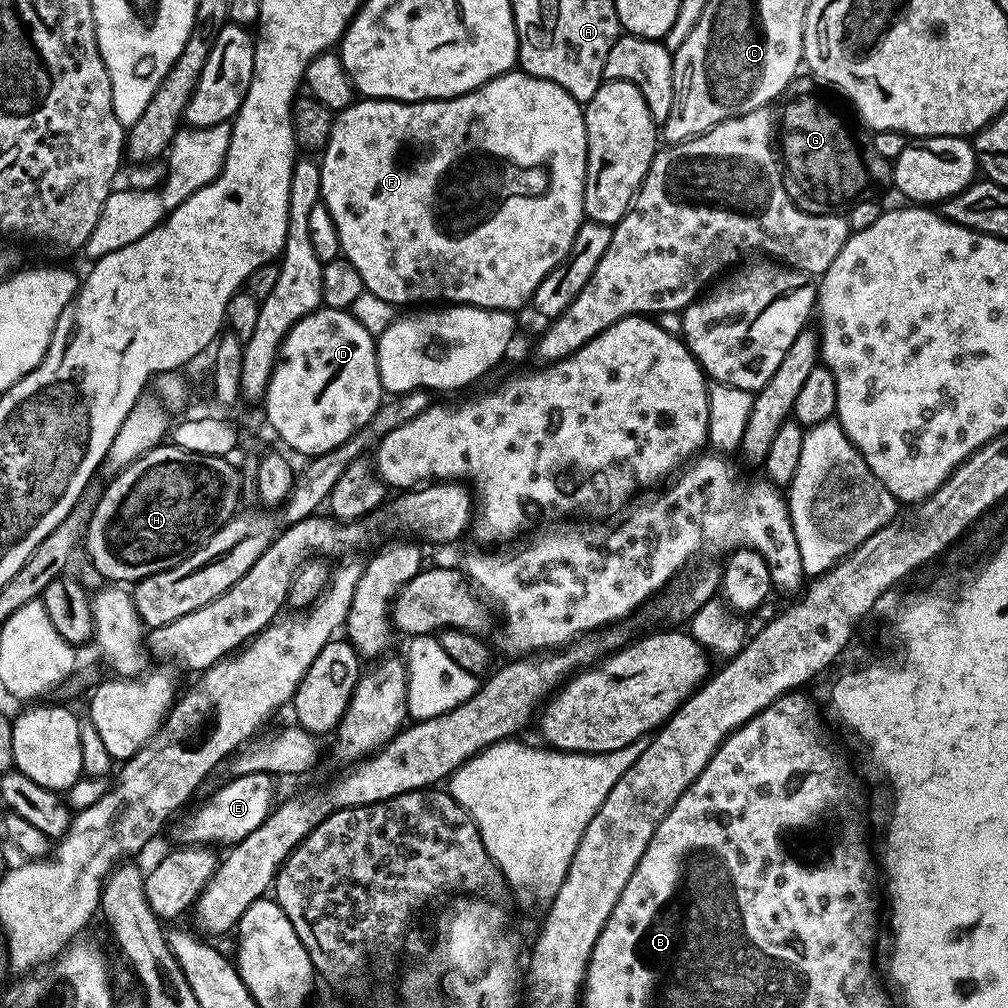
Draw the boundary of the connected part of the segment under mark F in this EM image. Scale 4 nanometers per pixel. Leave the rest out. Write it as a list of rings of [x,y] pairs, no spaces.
[[[519,70],[504,73],[503,76],[495,76],[492,80],[487,80],[481,88],[476,88],[473,92],[467,92],[461,96],[451,96],[449,100],[417,100],[415,102],[405,102],[402,100],[374,100],[371,98],[357,99],[349,108],[343,108],[342,111],[335,113],[328,145],[322,150],[318,163],[320,173],[322,174],[322,190],[320,199],[330,210],[330,218],[334,218],[334,226],[338,230],[340,239],[340,250],[343,259],[354,262],[354,267],[358,274],[362,274],[362,282],[367,291],[378,294],[386,302],[393,306],[400,304],[412,304],[408,306],[420,306],[423,300],[436,300],[432,302],[447,302],[449,305],[467,304],[473,308],[496,308],[499,312],[515,313],[516,308],[523,304],[527,305],[532,296],[538,290],[542,278],[558,266],[558,262],[570,250],[570,242],[574,242],[574,234],[578,234],[581,224],[586,217],[584,215],[584,175],[586,174],[586,162],[588,161],[588,143],[586,142],[586,126],[584,125],[584,109],[581,101],[575,100],[562,86],[558,86],[549,80],[543,80],[537,76],[531,76]]]

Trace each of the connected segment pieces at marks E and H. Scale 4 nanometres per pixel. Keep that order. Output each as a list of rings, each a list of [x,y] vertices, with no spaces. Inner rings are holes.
[[[255,772],[228,780],[177,826],[176,836],[181,845],[211,845],[218,842],[223,846],[231,846],[253,833],[265,821],[274,802],[270,792],[273,777],[266,772]]]
[[[161,442],[149,452],[143,452],[137,460],[130,462],[125,468],[119,469],[116,476],[104,488],[104,493],[99,493],[96,501],[96,508],[92,512],[90,522],[86,526],[86,548],[88,544],[88,556],[92,559],[92,564],[96,567],[96,572],[100,576],[105,576],[108,582],[135,582],[144,580],[150,574],[165,572],[168,568],[173,568],[178,562],[182,562],[199,545],[203,544],[206,534],[217,532],[221,524],[231,520],[236,515],[240,504],[240,476],[236,473],[236,468],[231,464],[231,459],[222,456],[207,456],[206,454],[194,454],[190,450],[182,449],[173,442]]]

